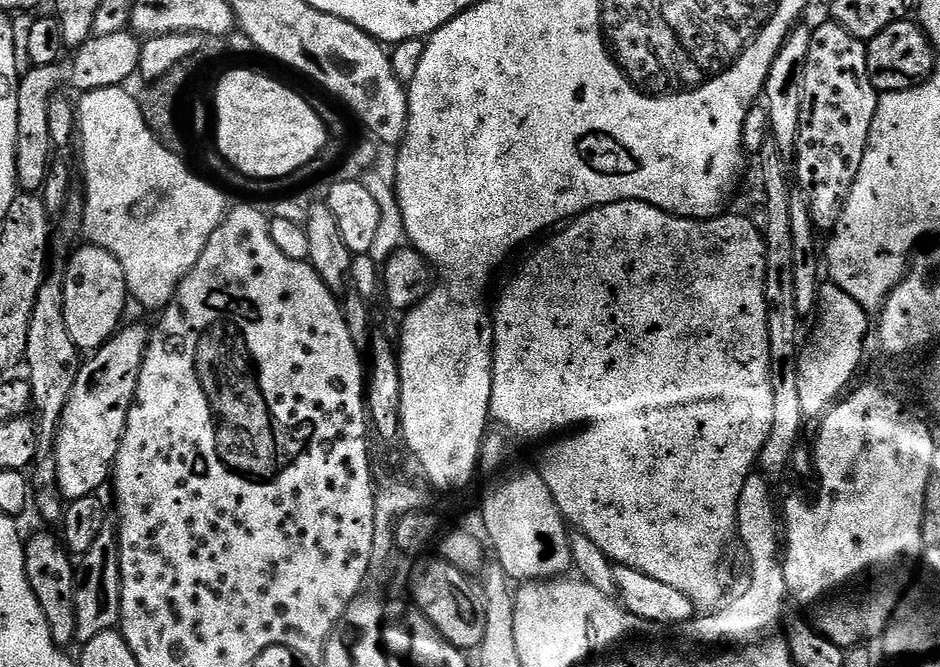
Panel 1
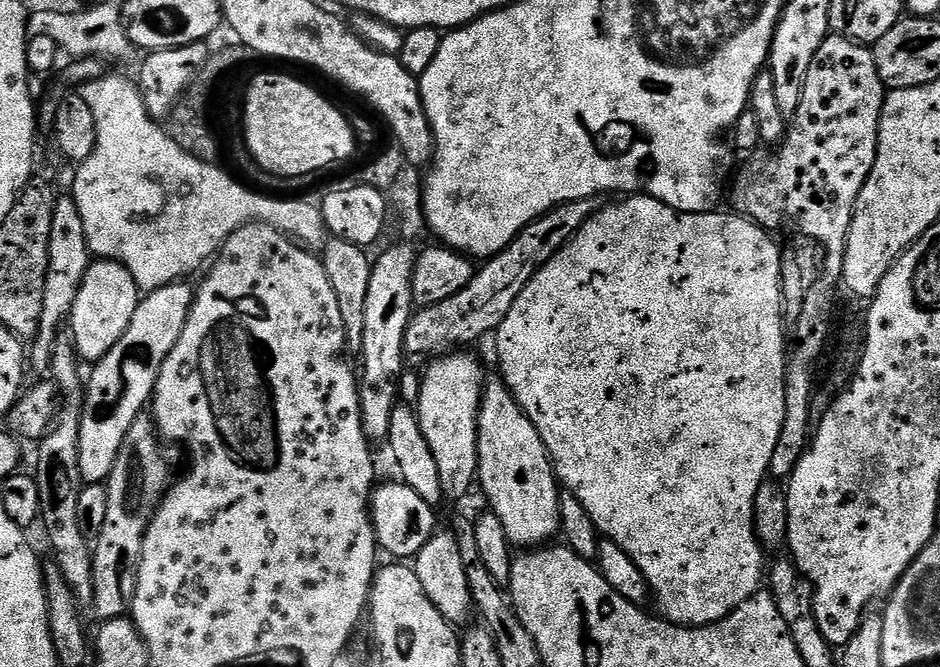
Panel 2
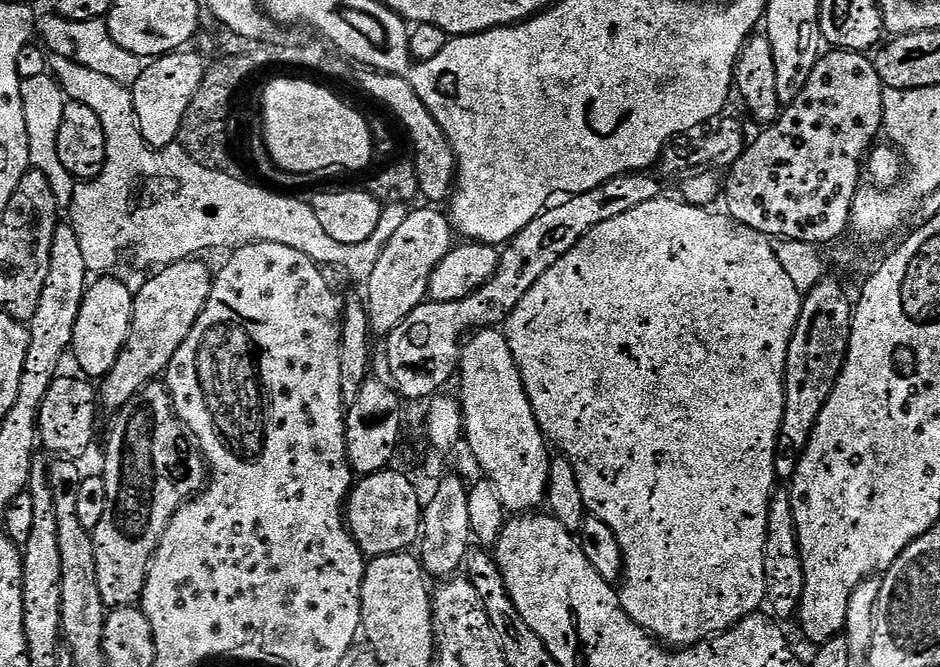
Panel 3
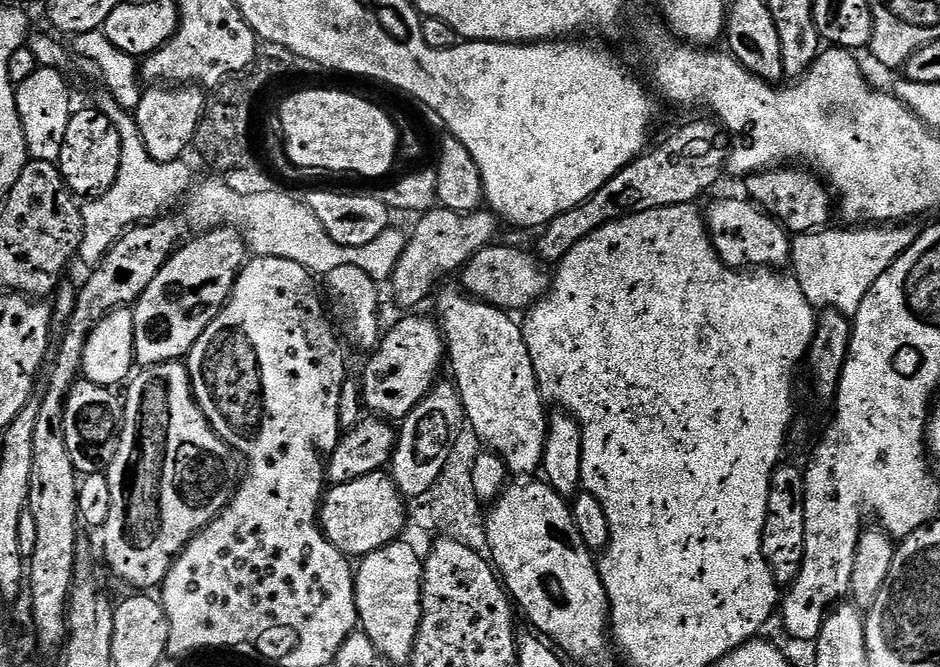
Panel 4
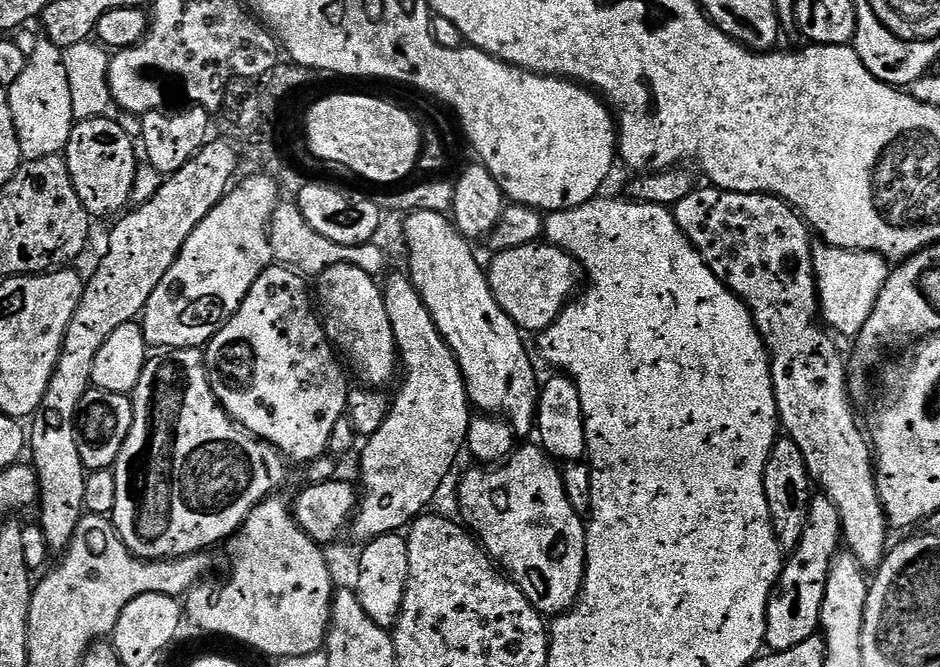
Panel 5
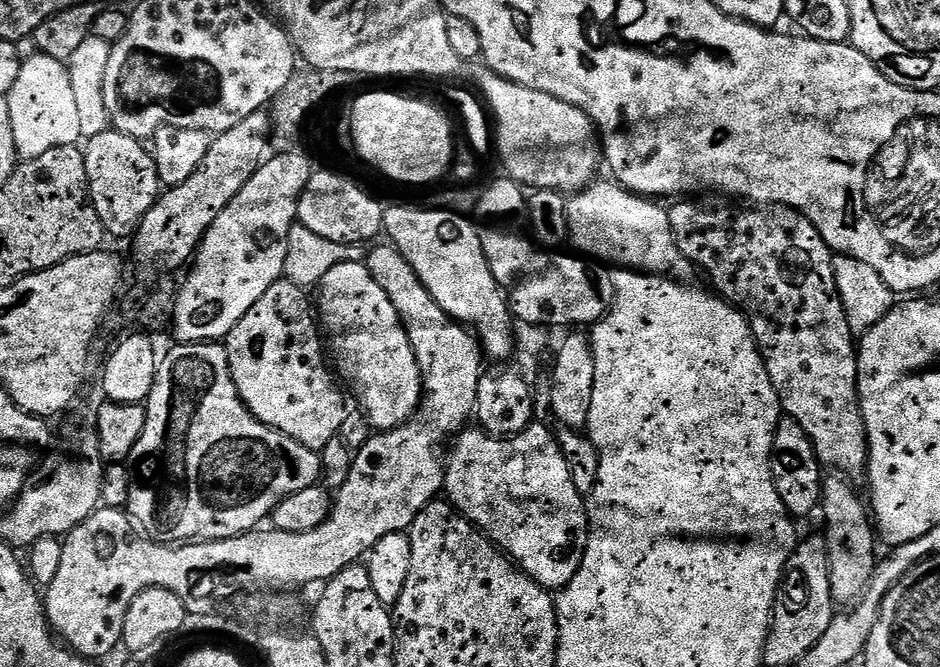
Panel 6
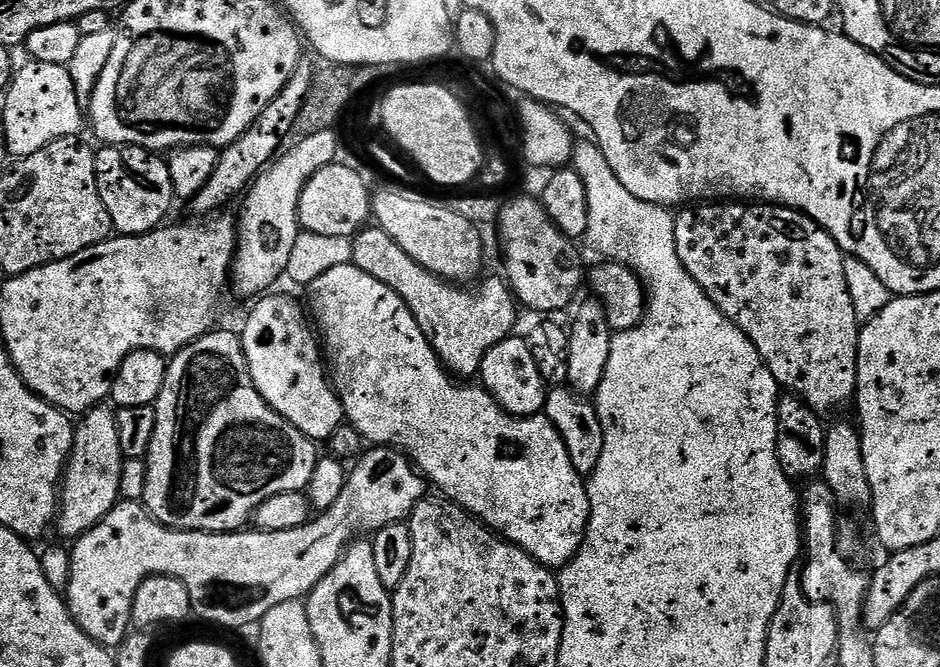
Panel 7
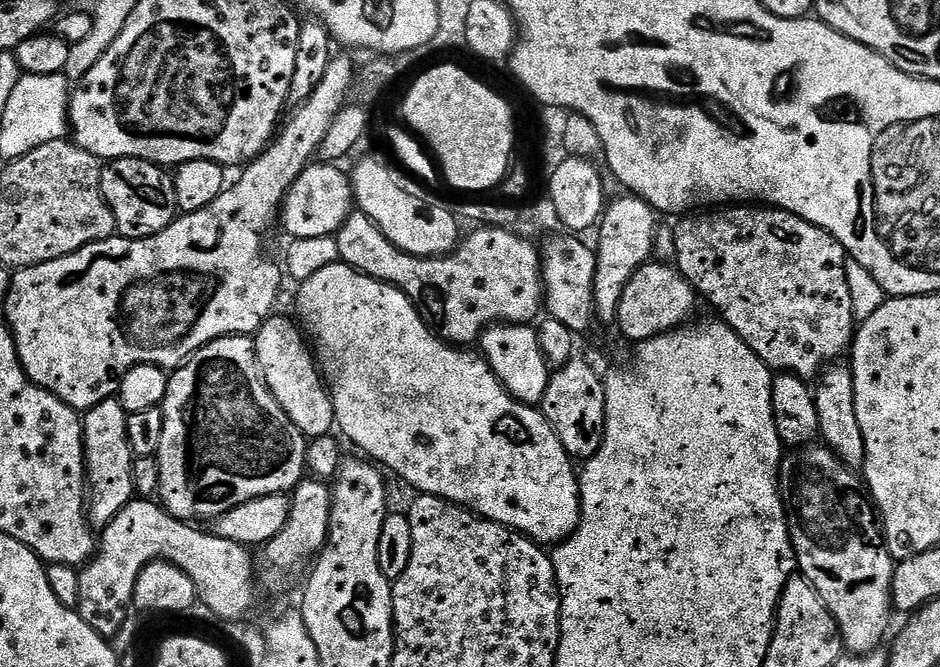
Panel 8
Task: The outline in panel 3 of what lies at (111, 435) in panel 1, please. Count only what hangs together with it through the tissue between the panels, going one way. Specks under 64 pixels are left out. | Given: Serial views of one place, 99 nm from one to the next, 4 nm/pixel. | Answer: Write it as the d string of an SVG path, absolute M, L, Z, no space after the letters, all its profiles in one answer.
M193 258L169 264L149 275L152 277L140 289L135 289L132 328L128 331L128 340L120 351L118 362L103 377L98 388L98 395L105 409L119 410L129 404L147 384L159 377L156 376L159 372L161 375L167 369L178 346L186 342L212 290L213 269L208 269L202 261L203 259Z

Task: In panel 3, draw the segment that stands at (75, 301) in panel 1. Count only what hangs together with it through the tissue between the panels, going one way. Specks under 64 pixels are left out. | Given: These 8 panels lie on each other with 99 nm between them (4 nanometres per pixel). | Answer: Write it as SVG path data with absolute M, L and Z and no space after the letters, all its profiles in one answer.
M96 278L88 285L84 294L82 310L78 310L78 322L74 328L71 355L76 355L76 364L88 378L103 378L118 362L120 351L128 340L128 331L132 328L132 309L134 292L120 280Z

